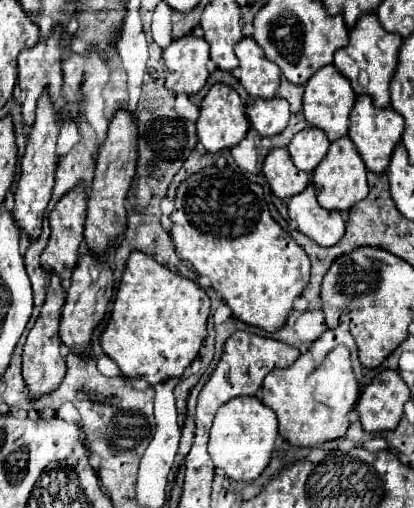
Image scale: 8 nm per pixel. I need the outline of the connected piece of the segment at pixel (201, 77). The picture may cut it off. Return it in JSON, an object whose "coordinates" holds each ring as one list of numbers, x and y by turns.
{"coordinates":[[185,35,173,39,163,49,163,61,167,65,165,87,175,93,195,95,207,81,209,43,203,37]]}

